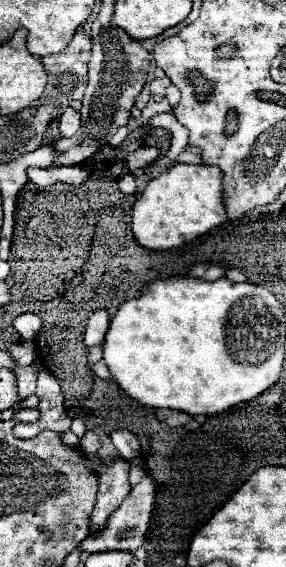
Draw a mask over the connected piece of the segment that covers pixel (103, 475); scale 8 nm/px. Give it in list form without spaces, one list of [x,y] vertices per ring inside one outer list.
[[[117,459],[111,465],[103,465],[99,473],[99,495],[95,509],[91,513],[91,531],[89,535],[95,535],[107,527],[109,515],[123,503],[123,499],[129,495],[129,463],[127,459]]]

